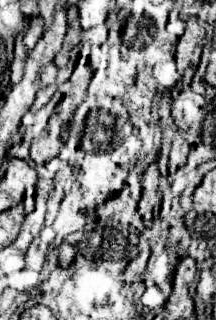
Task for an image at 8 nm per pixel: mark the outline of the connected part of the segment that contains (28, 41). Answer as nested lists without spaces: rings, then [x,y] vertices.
[[[35,16],[35,18],[31,18],[29,30],[25,34],[25,48],[31,50],[41,36],[43,36],[43,20],[41,20],[41,16]]]

